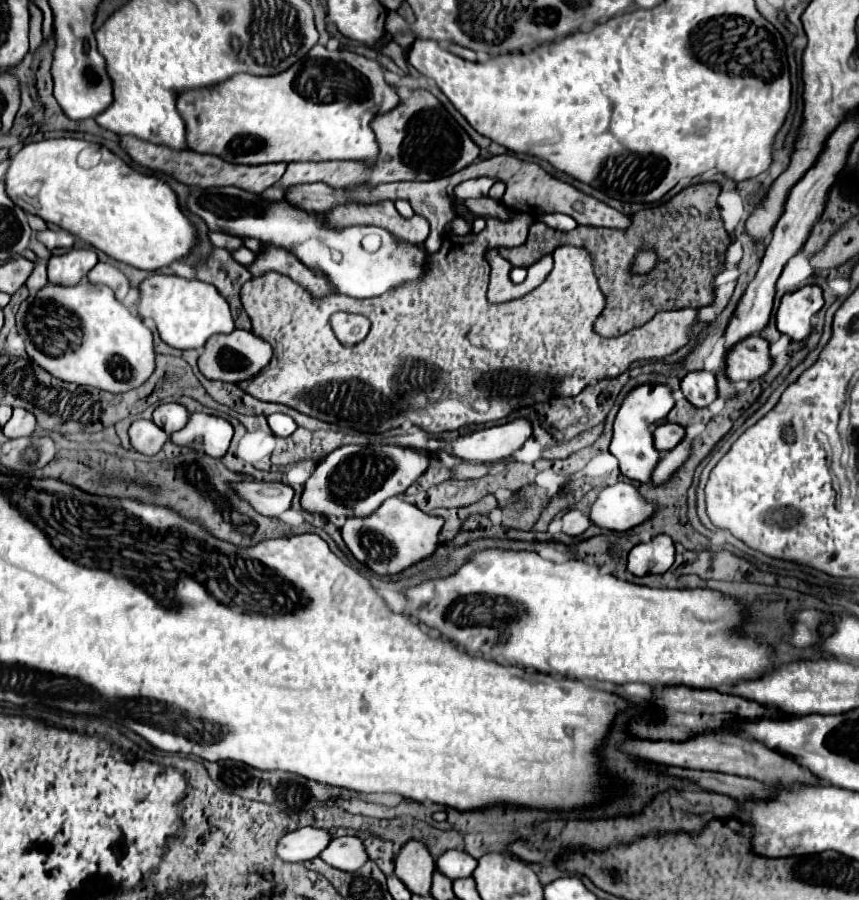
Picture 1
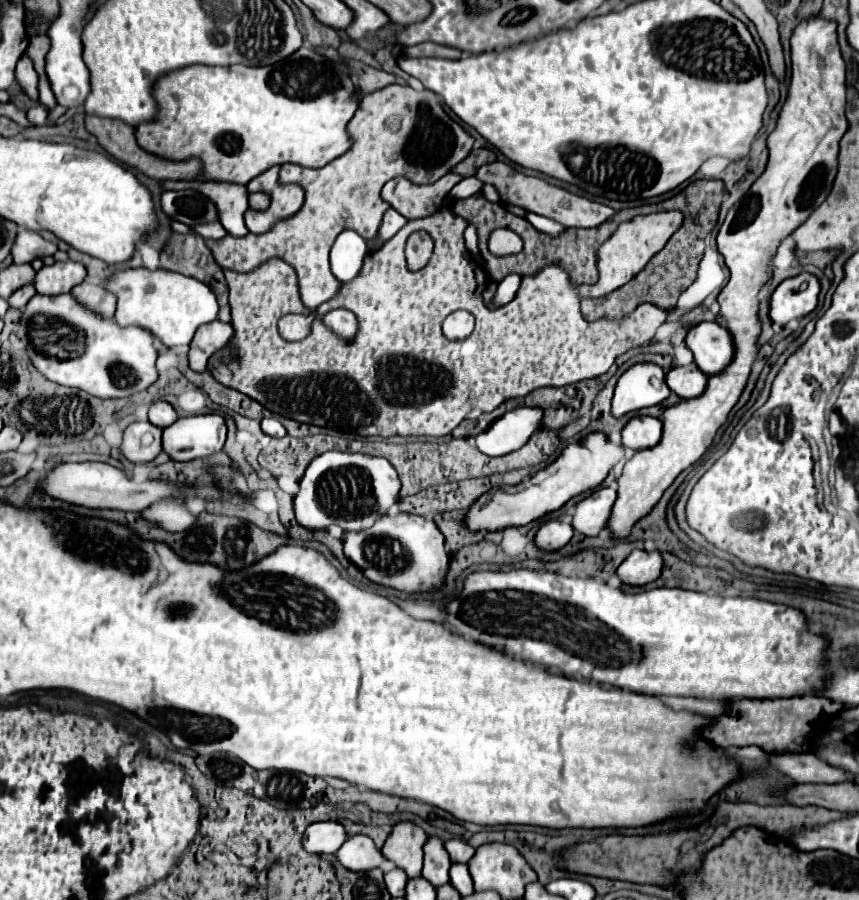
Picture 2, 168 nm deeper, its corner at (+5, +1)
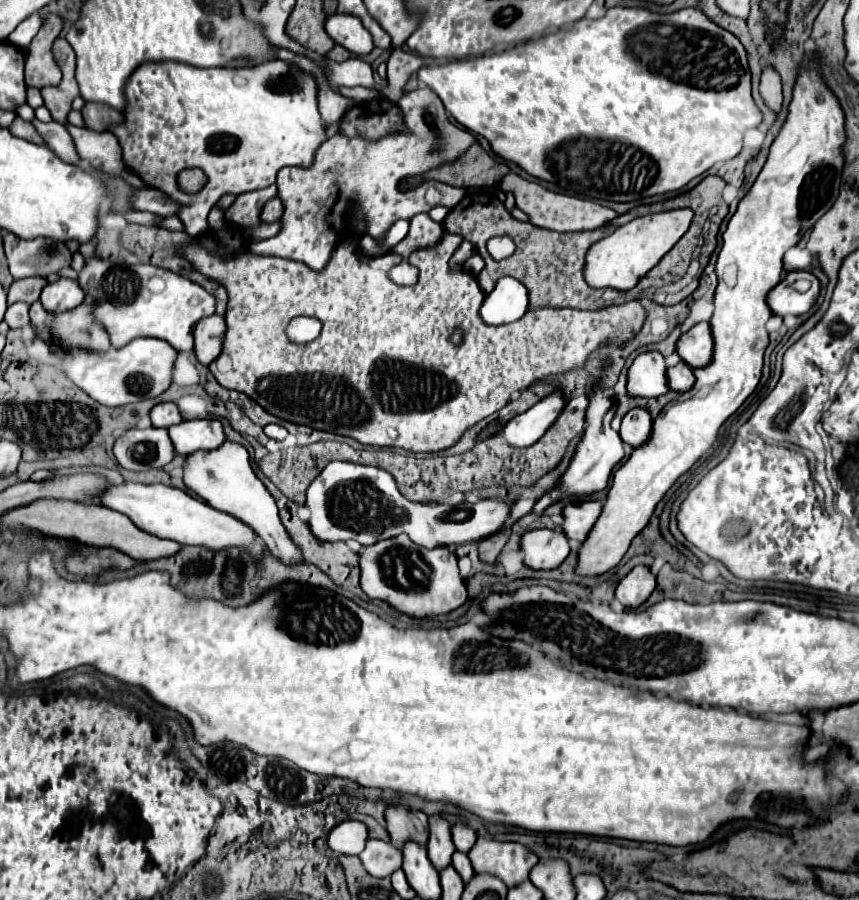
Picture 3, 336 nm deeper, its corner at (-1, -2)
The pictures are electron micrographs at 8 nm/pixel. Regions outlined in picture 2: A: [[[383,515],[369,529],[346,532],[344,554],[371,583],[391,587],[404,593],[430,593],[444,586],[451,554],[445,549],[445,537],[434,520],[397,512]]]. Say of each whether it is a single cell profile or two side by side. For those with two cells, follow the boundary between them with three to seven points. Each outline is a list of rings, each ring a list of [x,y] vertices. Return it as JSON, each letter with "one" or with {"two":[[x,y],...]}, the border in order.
{"A":"one"}

